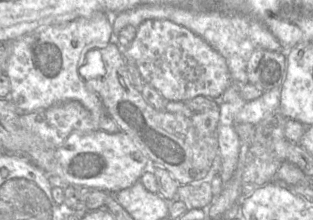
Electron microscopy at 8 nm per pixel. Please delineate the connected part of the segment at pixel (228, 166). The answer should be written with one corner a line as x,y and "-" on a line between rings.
220,123
217,127
218,155
221,158
220,176
225,184
233,175
240,153
241,141
233,125

